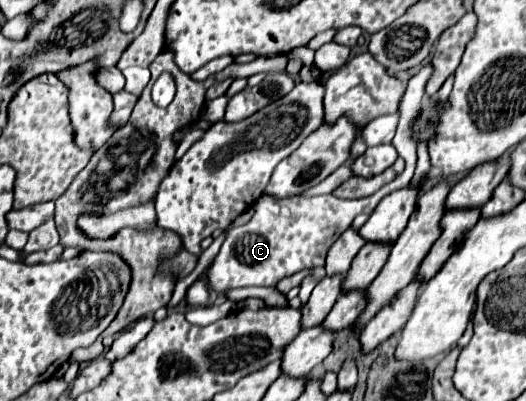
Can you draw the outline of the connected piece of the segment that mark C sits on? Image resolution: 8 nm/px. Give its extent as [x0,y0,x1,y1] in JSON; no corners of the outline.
[209,63,433,295]

